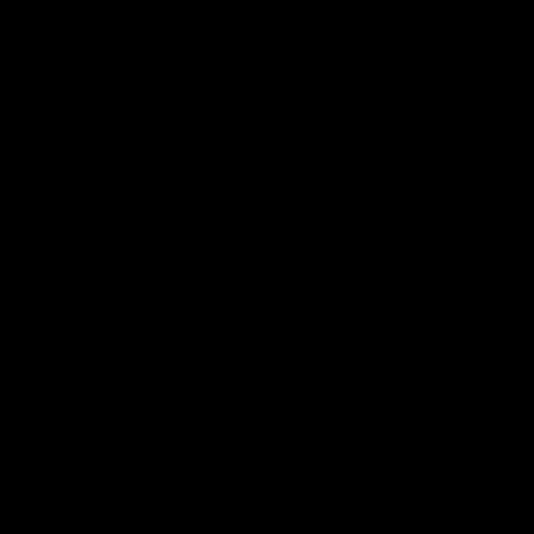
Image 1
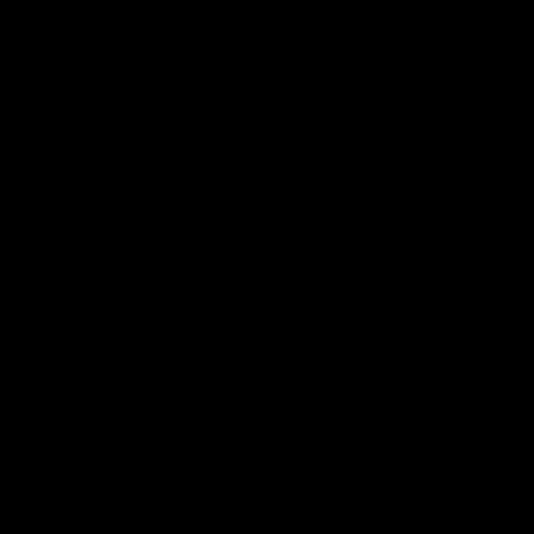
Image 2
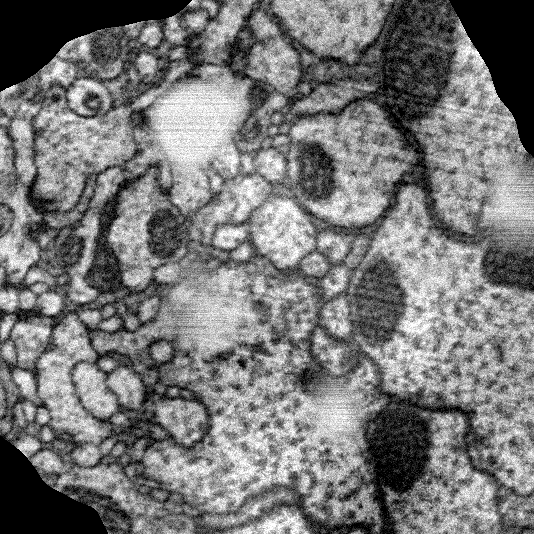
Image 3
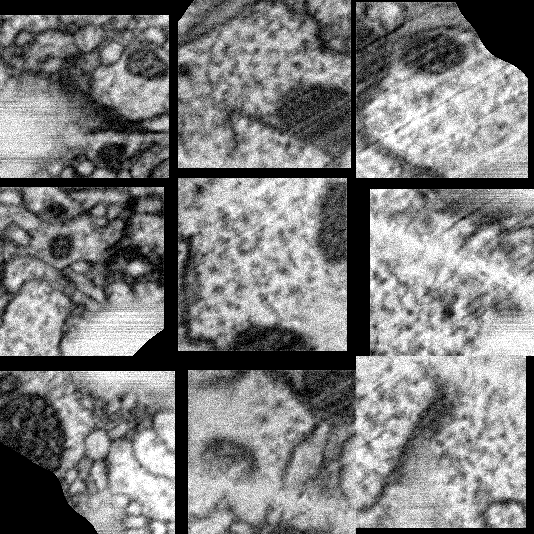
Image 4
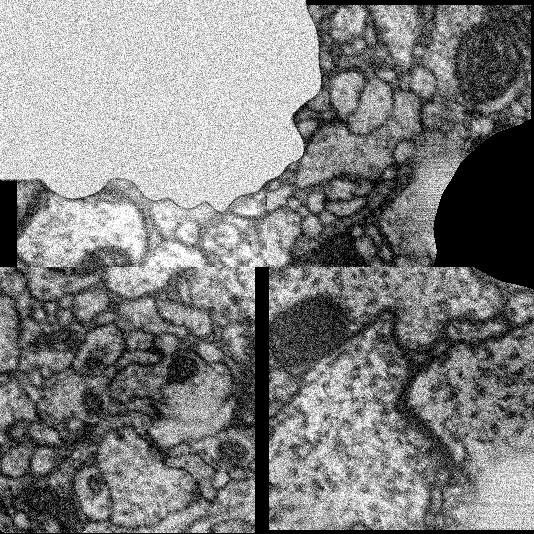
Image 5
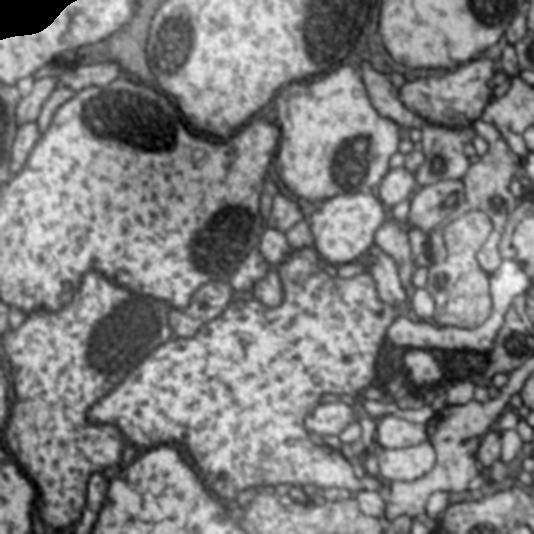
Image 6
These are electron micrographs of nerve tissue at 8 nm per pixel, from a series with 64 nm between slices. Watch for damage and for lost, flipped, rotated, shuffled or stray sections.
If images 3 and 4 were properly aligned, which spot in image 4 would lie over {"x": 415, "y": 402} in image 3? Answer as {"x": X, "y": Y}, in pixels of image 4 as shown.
{"x": 192, "y": 294}

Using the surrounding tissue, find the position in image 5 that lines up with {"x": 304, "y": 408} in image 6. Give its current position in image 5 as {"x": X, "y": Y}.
{"x": 345, "y": 520}

